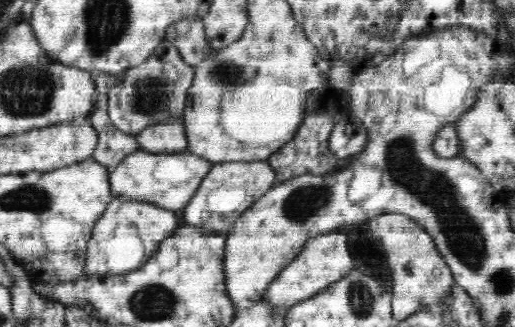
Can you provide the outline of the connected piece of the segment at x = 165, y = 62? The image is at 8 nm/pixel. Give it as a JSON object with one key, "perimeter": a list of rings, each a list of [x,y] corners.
{"perimeter":[[[163,39],[143,63],[121,73],[118,82],[109,90],[107,113],[113,126],[136,136],[146,127],[180,120],[194,73],[195,68],[185,63],[175,44]]]}

